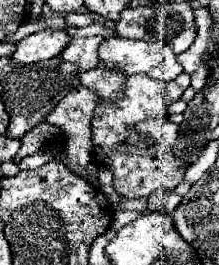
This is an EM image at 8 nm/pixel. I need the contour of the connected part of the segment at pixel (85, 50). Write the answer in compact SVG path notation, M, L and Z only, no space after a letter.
M85 37L85 39L73 39L61 53L59 53L59 61L65 63L75 63L79 69L77 73L83 71L91 71L99 65L97 59L97 47L101 45L103 37Z

